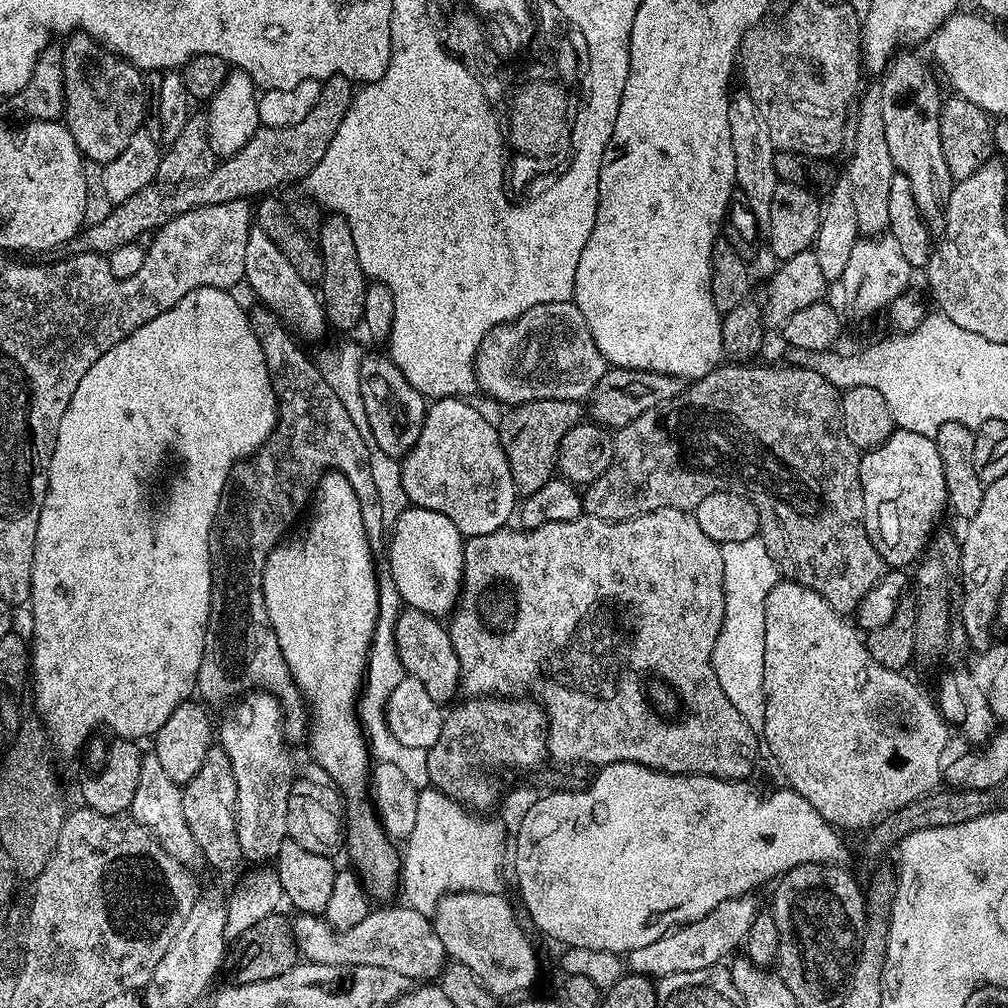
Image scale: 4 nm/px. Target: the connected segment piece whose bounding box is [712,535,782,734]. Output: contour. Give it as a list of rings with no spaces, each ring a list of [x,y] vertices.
[[[759,535],[746,538],[746,542],[726,542],[720,545],[722,562],[724,563],[724,617],[722,630],[718,634],[718,642],[714,642],[712,665],[714,674],[718,674],[718,683],[726,698],[738,709],[738,714],[752,720],[756,724],[756,733],[763,733],[766,718],[766,702],[764,701],[764,655],[766,654],[766,598],[770,590],[782,579],[780,567],[770,554],[767,543]]]

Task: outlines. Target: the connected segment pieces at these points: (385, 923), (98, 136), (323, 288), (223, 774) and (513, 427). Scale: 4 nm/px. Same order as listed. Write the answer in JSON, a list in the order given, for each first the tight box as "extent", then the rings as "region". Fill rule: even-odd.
[{"extent":[291,906,446,982],"region":[[[380,906],[380,909],[370,910],[366,914],[366,918],[362,918],[362,922],[358,922],[358,926],[352,926],[350,928],[342,929],[335,928],[333,924],[329,924],[327,920],[324,919],[323,915],[320,914],[300,914],[297,915],[295,919],[291,921],[292,926],[292,937],[296,939],[296,946],[299,955],[303,957],[307,963],[310,964],[325,964],[326,966],[334,966],[338,969],[343,969],[344,964],[348,964],[349,969],[357,968],[358,966],[383,966],[389,968],[390,970],[398,970],[398,974],[402,974],[410,982],[428,982],[433,978],[439,977],[440,973],[443,972],[446,965],[446,953],[444,947],[442,946],[442,938],[438,938],[436,933],[436,925],[427,915],[419,913],[418,910],[414,908],[409,908],[407,906],[401,906],[401,908],[384,908],[388,906]]]},{"extent":[62,31,145,164],"region":[[[75,31],[67,37],[68,45],[62,51],[64,65],[64,114],[63,123],[70,130],[84,160],[93,160],[99,164],[110,163],[130,142],[130,138],[141,131],[145,123],[144,116],[144,80],[141,69],[135,68],[129,60],[105,48],[99,40],[87,32]]]},{"extent":[316,213,368,330],"region":[[[329,213],[321,219],[320,231],[316,234],[316,245],[323,258],[323,278],[319,289],[327,323],[334,329],[350,330],[363,323],[365,312],[365,290],[368,277],[358,261],[358,250],[350,232],[349,223],[340,213]]]},{"extent":[180,750,241,868],"region":[[[219,750],[209,752],[202,770],[198,770],[198,774],[194,774],[194,778],[190,778],[190,782],[183,785],[180,798],[182,814],[186,814],[186,826],[190,826],[190,834],[194,834],[203,859],[205,861],[208,859],[216,868],[234,867],[236,860],[241,859],[238,834],[236,833],[236,783],[226,754]]]},{"extent":[498,400,582,497],"region":[[[535,400],[517,404],[505,411],[508,413],[505,414],[504,421],[499,421],[498,431],[502,450],[506,450],[506,462],[510,462],[510,474],[514,478],[514,486],[521,497],[534,494],[534,490],[538,490],[538,486],[546,486],[546,482],[553,479],[554,473],[557,471],[558,446],[562,442],[562,438],[566,438],[566,434],[571,428],[575,424],[581,423],[580,408],[582,412],[582,404],[579,400]]]}]

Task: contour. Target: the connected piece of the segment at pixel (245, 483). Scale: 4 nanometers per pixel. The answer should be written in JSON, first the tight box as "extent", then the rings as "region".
{"extent":[196,307,386,742],"region":[[[257,307],[254,310],[251,309],[250,319],[254,334],[262,346],[262,354],[266,358],[270,382],[274,386],[278,409],[276,428],[254,456],[240,461],[232,469],[232,474],[228,477],[228,485],[220,496],[220,507],[216,509],[216,522],[212,526],[210,538],[212,609],[208,615],[202,662],[196,669],[196,686],[199,695],[205,696],[203,697],[205,701],[228,699],[231,701],[249,690],[269,692],[280,704],[284,739],[293,742],[292,740],[305,739],[310,727],[310,708],[282,658],[282,646],[278,646],[278,638],[271,624],[268,623],[268,611],[264,605],[266,558],[272,553],[277,543],[285,539],[289,529],[301,519],[302,513],[309,507],[317,484],[324,477],[324,473],[329,470],[340,472],[350,482],[360,503],[362,522],[369,541],[376,542],[383,532],[385,535],[386,526],[382,522],[382,506],[378,503],[378,490],[374,490],[374,477],[370,475],[370,462],[373,457],[368,453],[370,444],[365,433],[360,432],[358,426],[354,426],[354,422],[350,422],[350,414],[346,414],[346,406],[342,406],[340,399],[332,393],[330,386],[320,375],[320,369],[314,360],[311,360],[292,341],[293,333],[285,327],[281,317],[269,307]]]}

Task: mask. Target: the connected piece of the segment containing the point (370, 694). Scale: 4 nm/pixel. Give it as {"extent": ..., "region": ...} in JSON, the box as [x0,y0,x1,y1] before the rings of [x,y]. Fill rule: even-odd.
{"extent":[358,578,430,790],"region":[[[390,578],[385,579],[380,584],[378,606],[380,612],[376,616],[376,629],[372,635],[372,645],[368,651],[368,666],[364,669],[364,683],[358,701],[358,715],[371,755],[379,763],[394,766],[409,780],[410,786],[421,790],[430,785],[428,750],[427,748],[402,746],[402,742],[398,742],[398,738],[394,738],[384,713],[392,688],[398,686],[398,682],[402,682],[406,675],[396,650],[396,620],[406,605],[404,599],[400,597],[399,590],[396,589],[396,583]]]}

